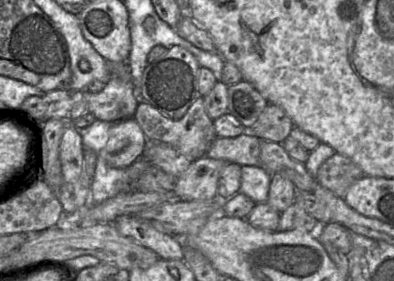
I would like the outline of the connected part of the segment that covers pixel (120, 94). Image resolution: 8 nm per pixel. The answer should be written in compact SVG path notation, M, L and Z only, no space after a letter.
M112 77L102 91L92 93L84 90L84 97L90 113L96 119L106 122L120 122L134 118L139 99L134 96L133 81L124 82Z

